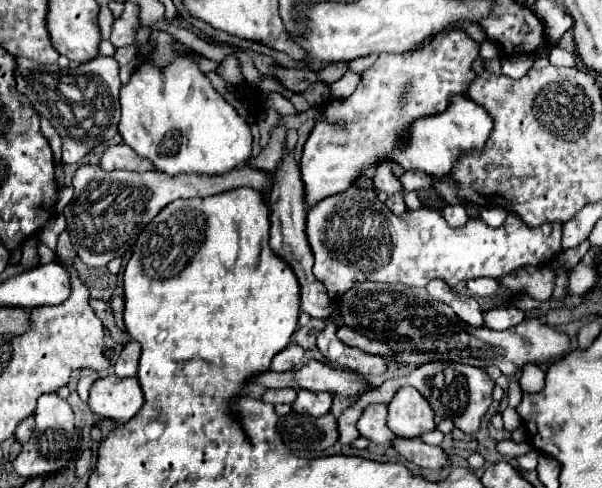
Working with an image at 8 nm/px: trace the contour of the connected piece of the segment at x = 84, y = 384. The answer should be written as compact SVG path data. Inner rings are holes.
M86 370L82 373L82 377L77 385L77 393L82 401L88 401L90 388L94 381L96 381L99 377L99 374L92 370Z

